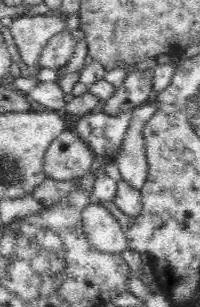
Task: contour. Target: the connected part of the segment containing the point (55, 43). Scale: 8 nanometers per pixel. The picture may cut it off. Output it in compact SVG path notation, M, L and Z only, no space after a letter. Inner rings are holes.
M69 31L54 35L42 50L40 68L60 69L66 66L73 58L77 45L78 41Z

